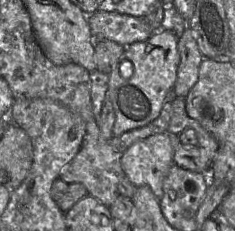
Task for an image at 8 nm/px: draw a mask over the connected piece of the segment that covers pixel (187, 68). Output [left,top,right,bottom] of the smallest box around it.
[171,26,203,98]

